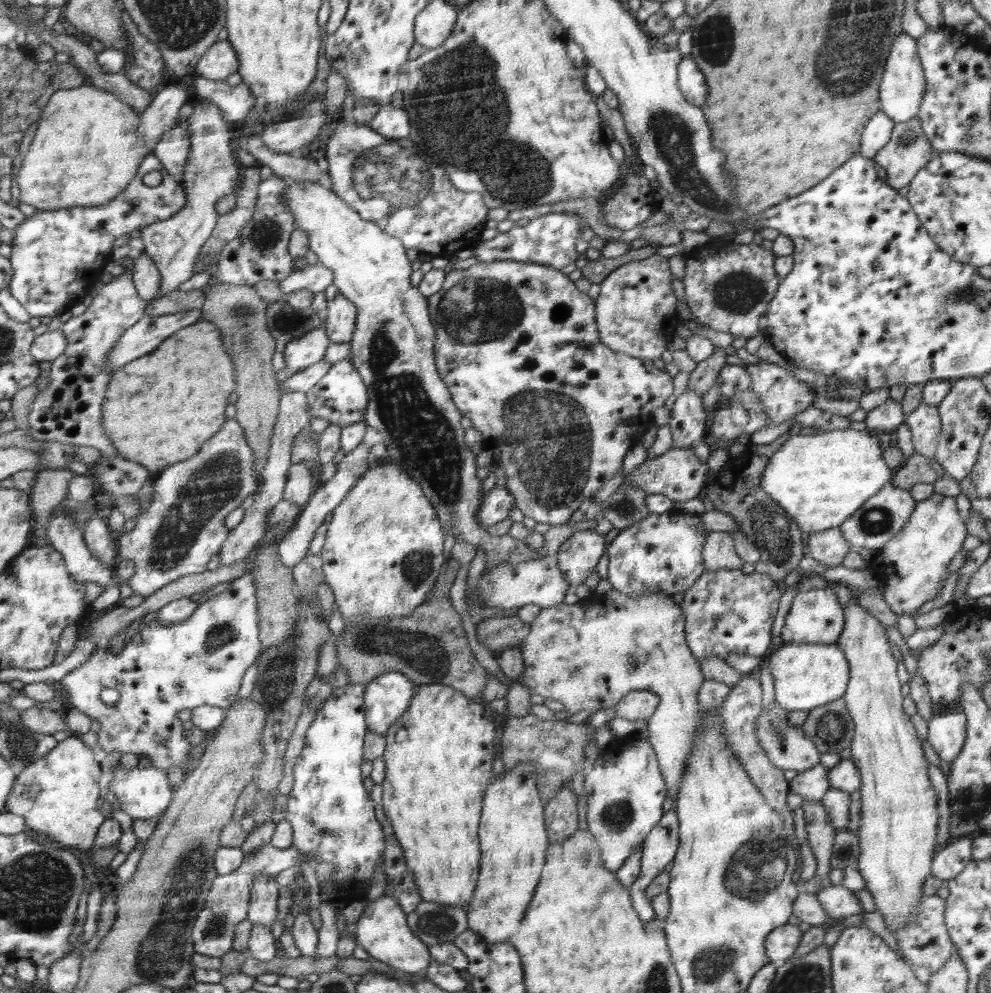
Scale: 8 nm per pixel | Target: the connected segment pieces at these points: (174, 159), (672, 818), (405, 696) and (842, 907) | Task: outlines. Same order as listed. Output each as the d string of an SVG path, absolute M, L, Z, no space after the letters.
M176 126L162 135L162 140L155 146L155 153L162 159L168 172L181 181L192 152L191 131L187 126Z
M670 810L648 833L642 850L642 870L635 883L628 887L635 902L635 910L644 923L655 918L651 900L646 898L645 891L654 878L664 871L666 865L674 861L678 847L679 820L674 810Z
M388 672L366 685L365 710L368 732L385 734L407 712L418 684L400 672Z
M831 885L830 888L824 888L817 893L817 900L832 918L842 918L860 914L860 902L853 895L853 892L844 888L843 885Z

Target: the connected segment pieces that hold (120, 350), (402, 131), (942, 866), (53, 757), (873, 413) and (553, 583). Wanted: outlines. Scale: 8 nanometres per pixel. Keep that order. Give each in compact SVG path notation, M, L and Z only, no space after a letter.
M190 310L158 317L146 315L142 321L124 333L122 340L112 350L109 368L117 371L154 352L179 330L204 320L203 316L203 310Z
M381 106L368 124L375 131L394 140L406 140L411 132L410 115L404 109Z
M964 836L951 839L944 846L935 858L935 865L932 869L932 877L942 881L950 881L956 878L968 862L972 861L973 840Z
M71 734L48 756L19 773L6 812L25 816L29 828L48 832L49 837L66 848L78 852L95 849L98 833L107 821L107 809L100 805L100 778L102 763L96 760L96 752L86 746L81 735Z
M891 399L867 413L862 427L868 432L892 433L905 423L906 418L902 404Z
M556 556L537 558L520 564L504 562L493 568L486 568L476 587L478 596L484 600L484 604L498 610L520 609L526 605L538 605L548 608L563 603L570 583L563 577L563 571L559 569Z

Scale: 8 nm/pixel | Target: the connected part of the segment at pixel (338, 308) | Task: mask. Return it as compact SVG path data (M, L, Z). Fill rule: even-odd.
M334 282L324 289L326 296L328 340L332 343L348 343L354 332L356 322L356 307L349 299L346 299Z

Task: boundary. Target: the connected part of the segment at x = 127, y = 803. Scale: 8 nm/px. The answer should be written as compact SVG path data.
M120 763L116 766L111 781L111 796L117 802L117 806L131 817L152 820L156 816L165 814L171 808L175 798L175 792L170 785L170 778L166 770L160 770L159 767L152 766L142 768L142 766L134 767L134 769L124 769Z

